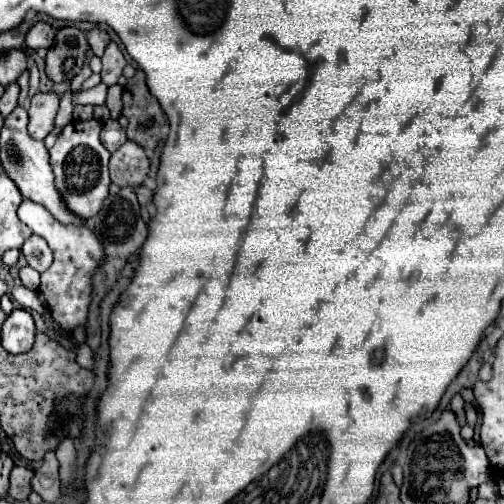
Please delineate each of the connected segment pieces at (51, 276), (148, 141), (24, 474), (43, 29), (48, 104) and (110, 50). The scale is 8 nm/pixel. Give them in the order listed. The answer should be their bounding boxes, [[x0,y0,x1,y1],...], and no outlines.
[[18,201,104,331],[122,71,166,153],[8,467,34,501],[26,21,56,49],[28,93,60,139],[102,41,126,85]]

